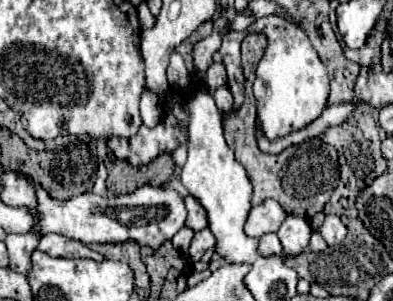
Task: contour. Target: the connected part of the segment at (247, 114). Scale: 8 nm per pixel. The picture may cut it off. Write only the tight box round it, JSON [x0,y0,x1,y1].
[224,32,338,220]

